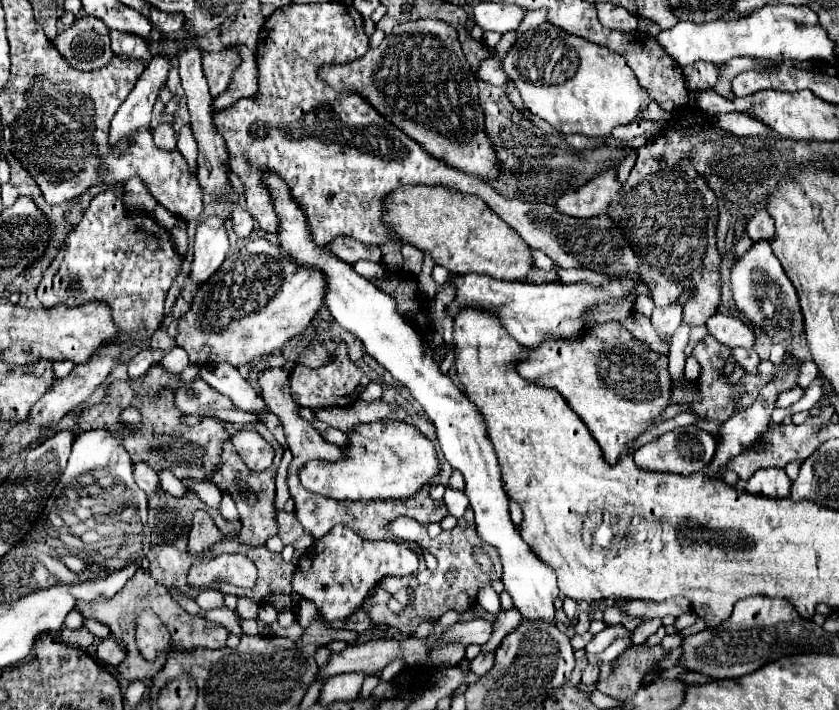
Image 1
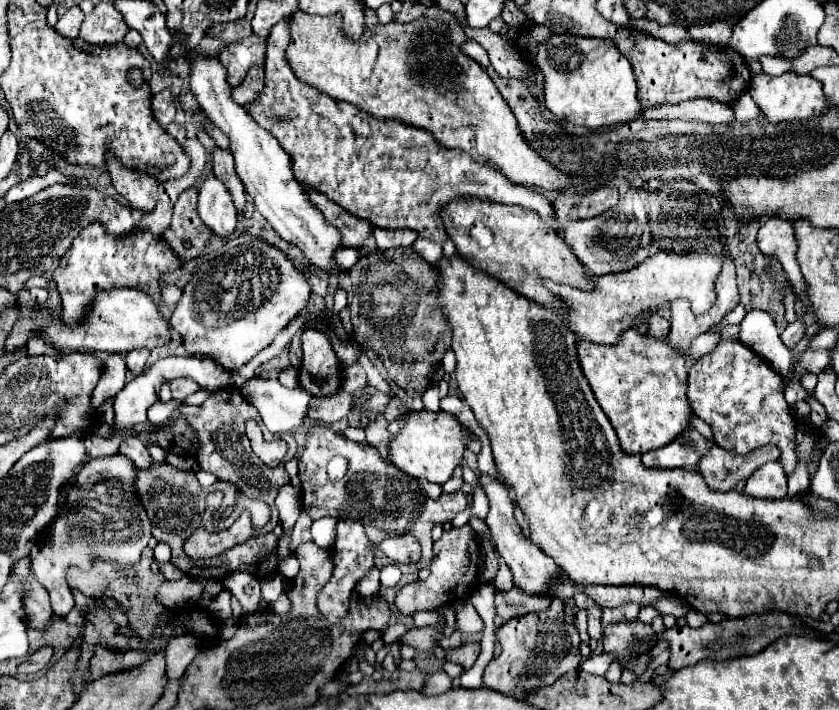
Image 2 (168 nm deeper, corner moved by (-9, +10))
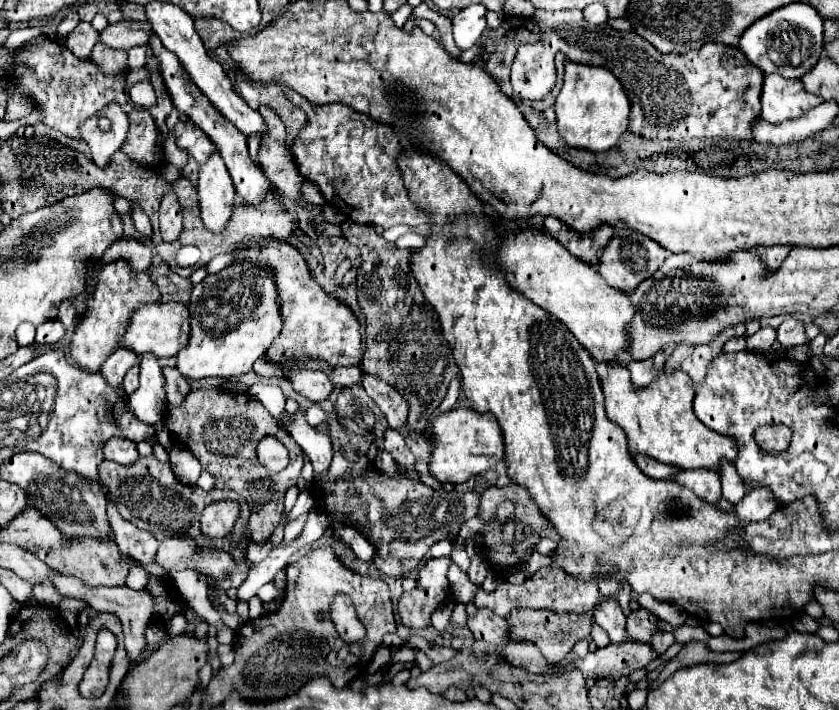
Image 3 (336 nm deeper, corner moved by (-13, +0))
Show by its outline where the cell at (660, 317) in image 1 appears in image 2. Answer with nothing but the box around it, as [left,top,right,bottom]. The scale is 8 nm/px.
[647,311,671,341]

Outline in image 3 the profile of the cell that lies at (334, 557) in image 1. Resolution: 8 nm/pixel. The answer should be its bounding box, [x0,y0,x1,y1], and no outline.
[331,597,363,643]

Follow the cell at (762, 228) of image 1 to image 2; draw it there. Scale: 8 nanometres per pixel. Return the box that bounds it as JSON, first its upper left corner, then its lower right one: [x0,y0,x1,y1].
[757,215,805,297]

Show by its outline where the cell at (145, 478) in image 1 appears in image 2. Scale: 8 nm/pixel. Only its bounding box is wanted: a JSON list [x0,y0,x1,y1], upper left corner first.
[119,437,153,469]

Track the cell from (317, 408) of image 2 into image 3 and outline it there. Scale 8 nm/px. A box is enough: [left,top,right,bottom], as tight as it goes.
[305,405,327,427]

